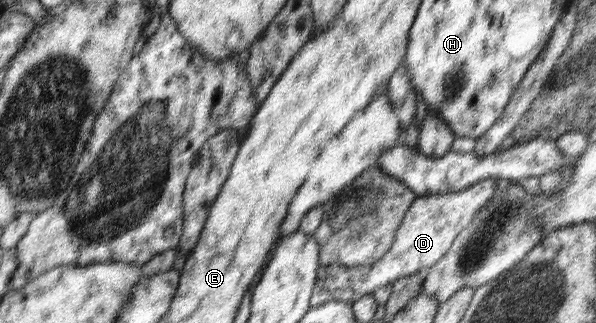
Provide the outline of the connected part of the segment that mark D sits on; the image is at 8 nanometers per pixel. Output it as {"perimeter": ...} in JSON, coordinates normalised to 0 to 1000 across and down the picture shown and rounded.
{"perimeter":[[[819,551],[777,582],[773,591],[701,607],[686,638],[664,715],[653,777],[622,820],[579,827],[570,814],[537,824],[520,950],[537,947],[555,929],[592,938],[619,913],[636,885],[649,885],[668,858],[693,851],[706,833],[720,833],[750,783],[767,724],[773,721],[805,647],[824,622],[832,585],[831,551]]]}

